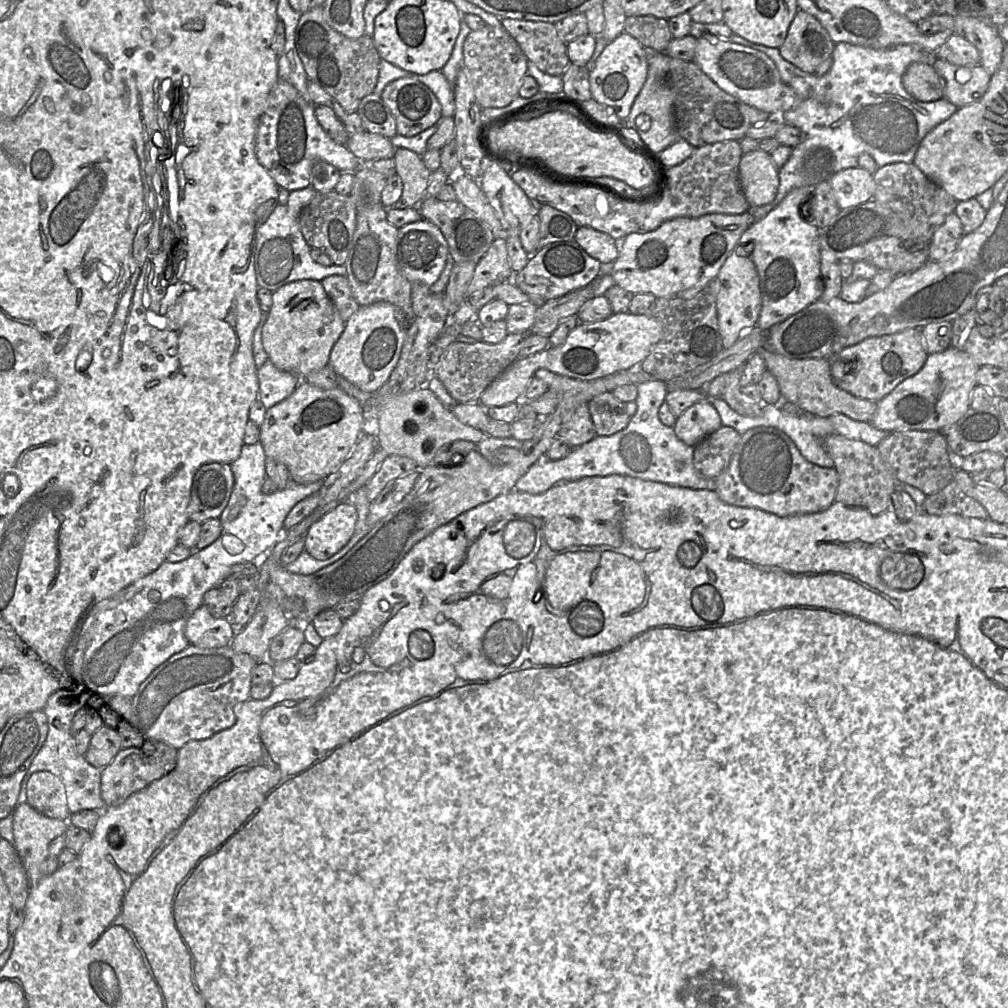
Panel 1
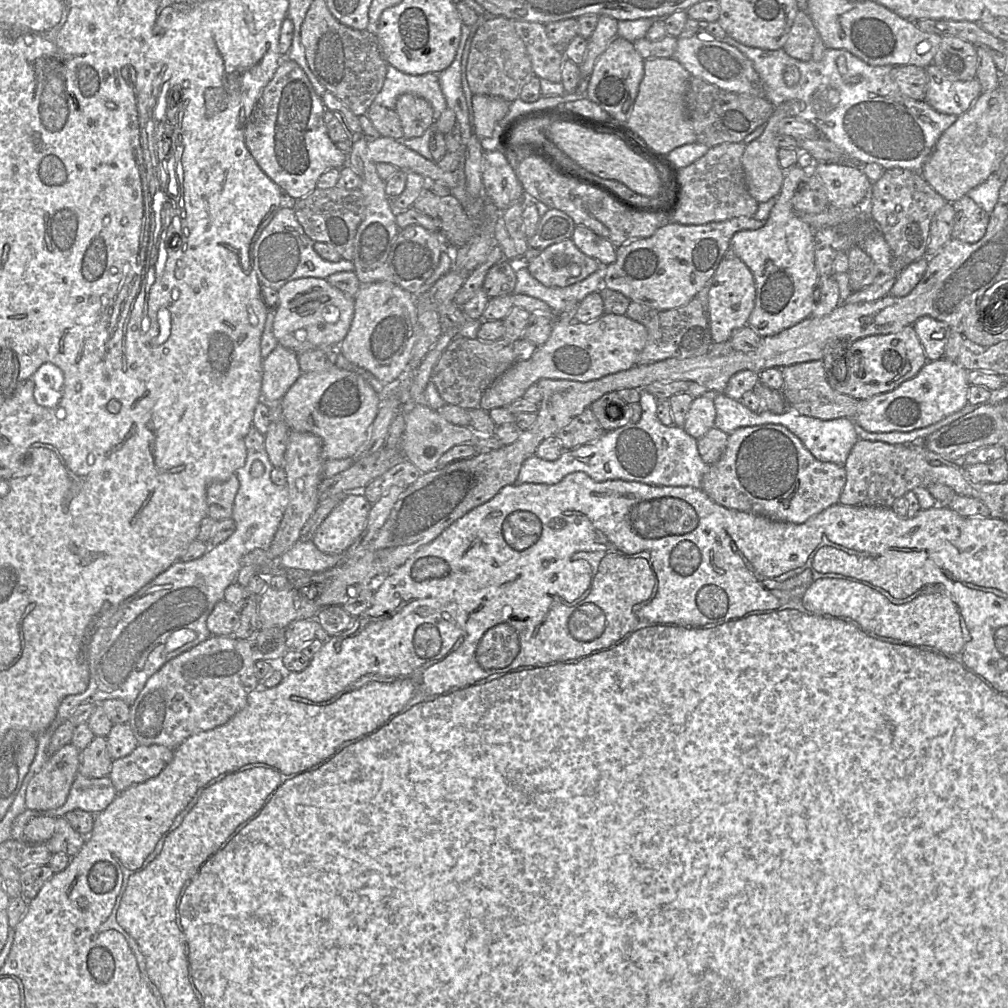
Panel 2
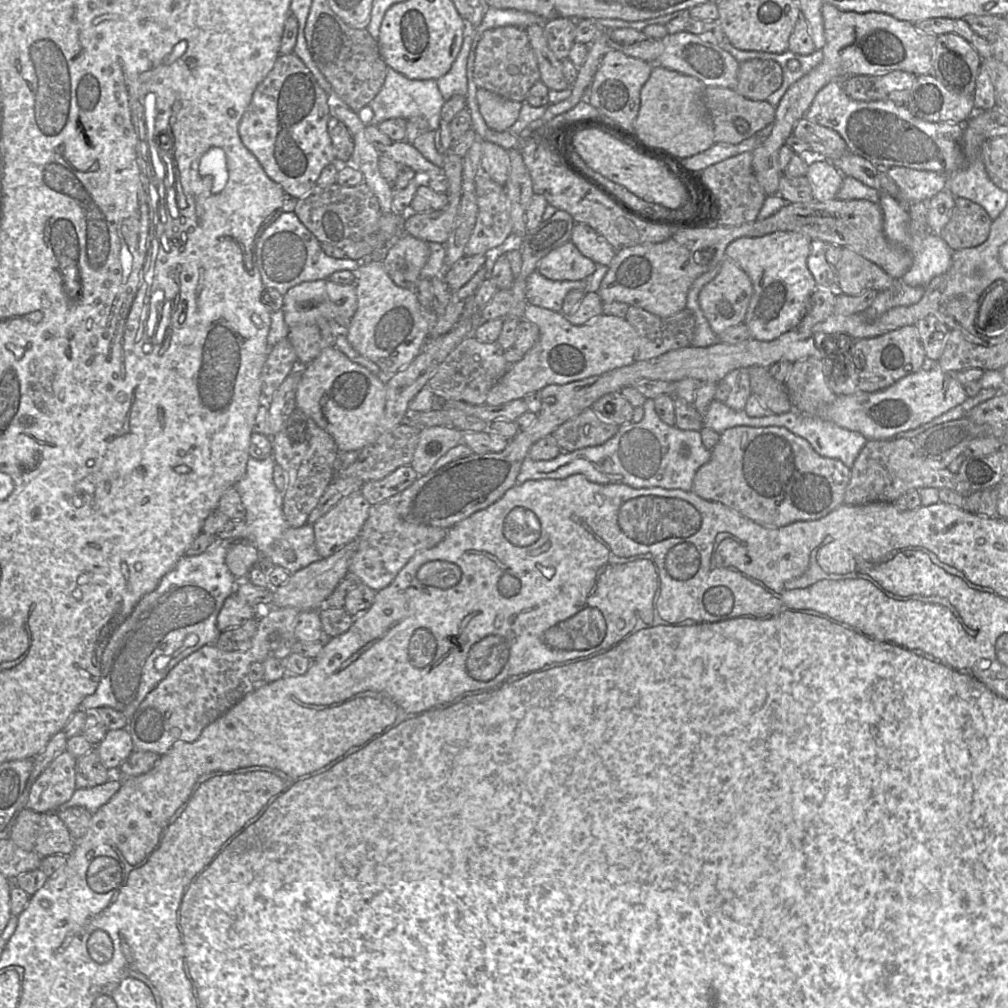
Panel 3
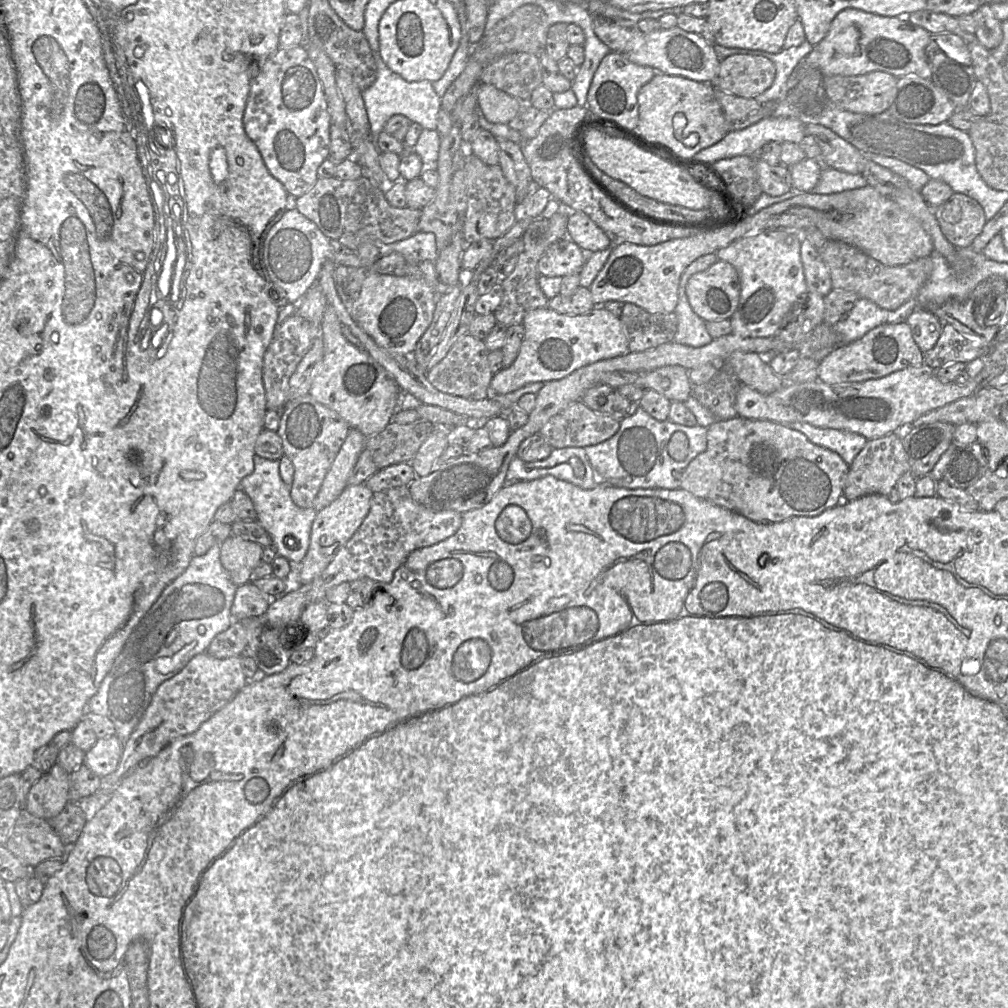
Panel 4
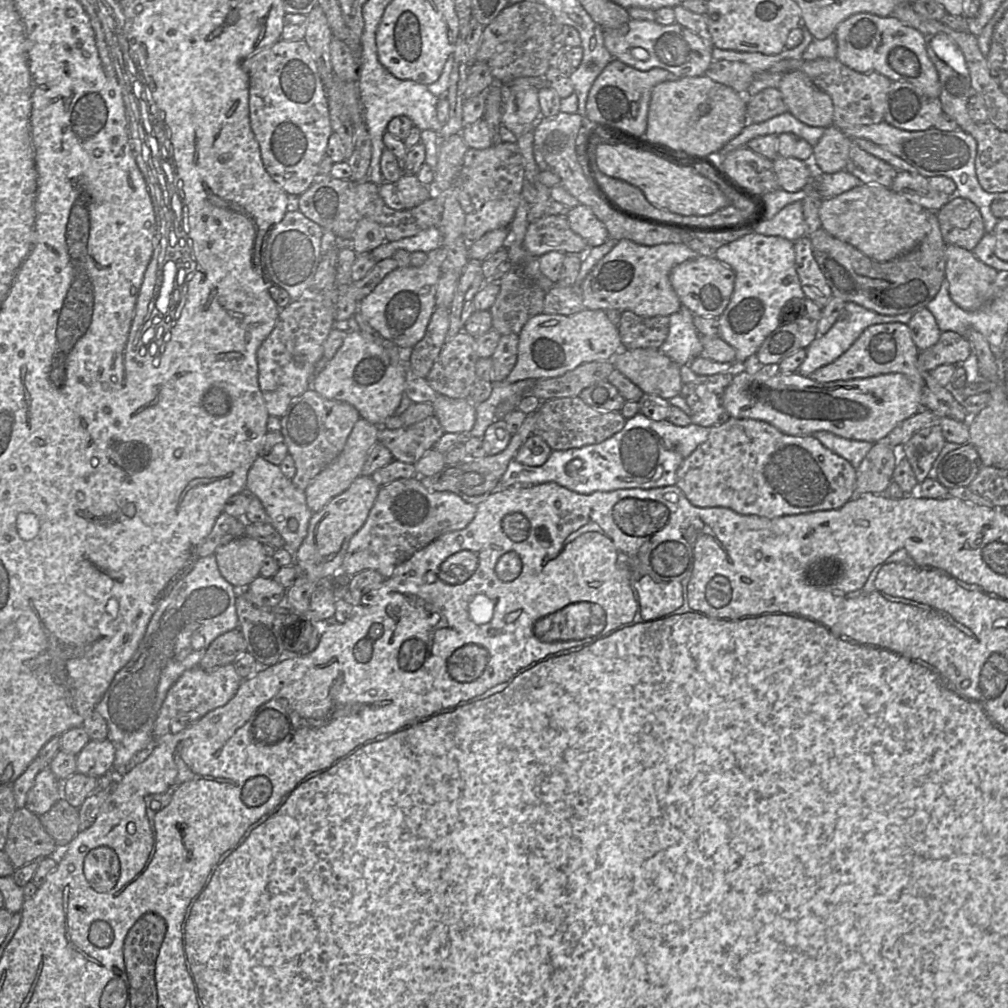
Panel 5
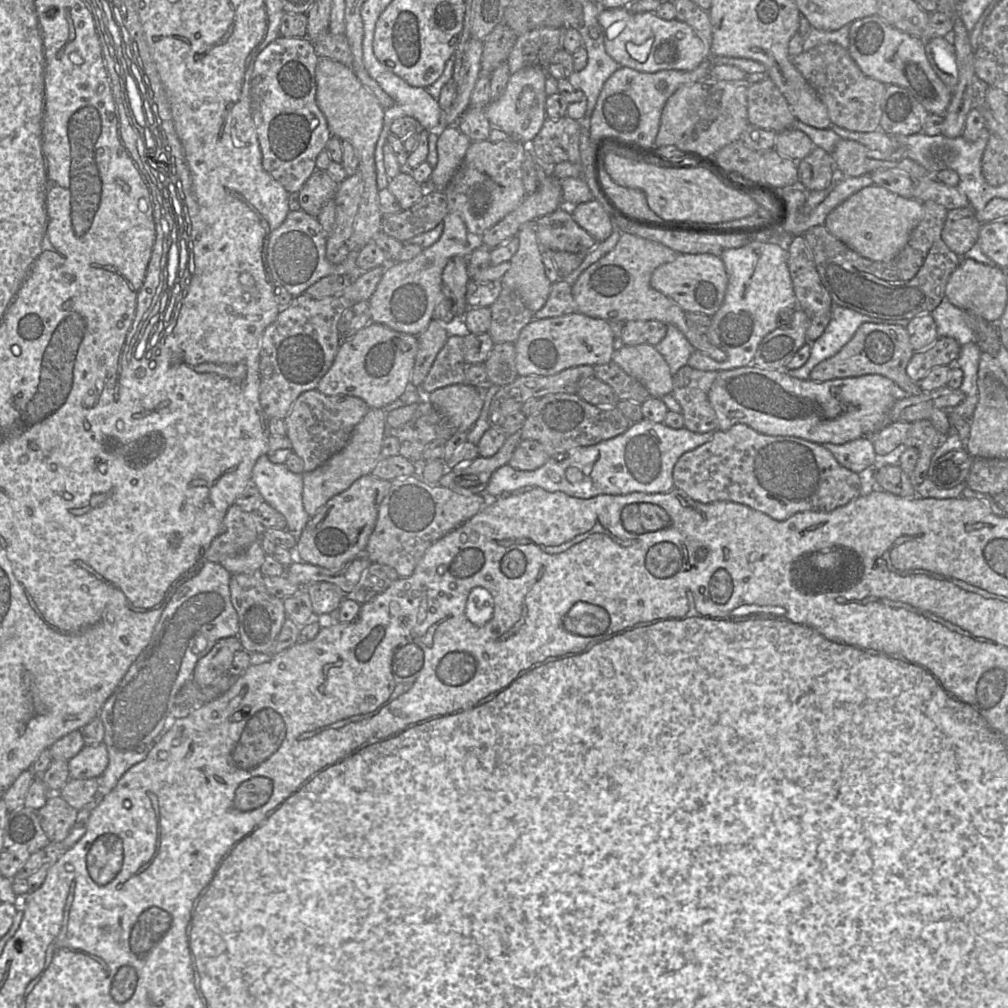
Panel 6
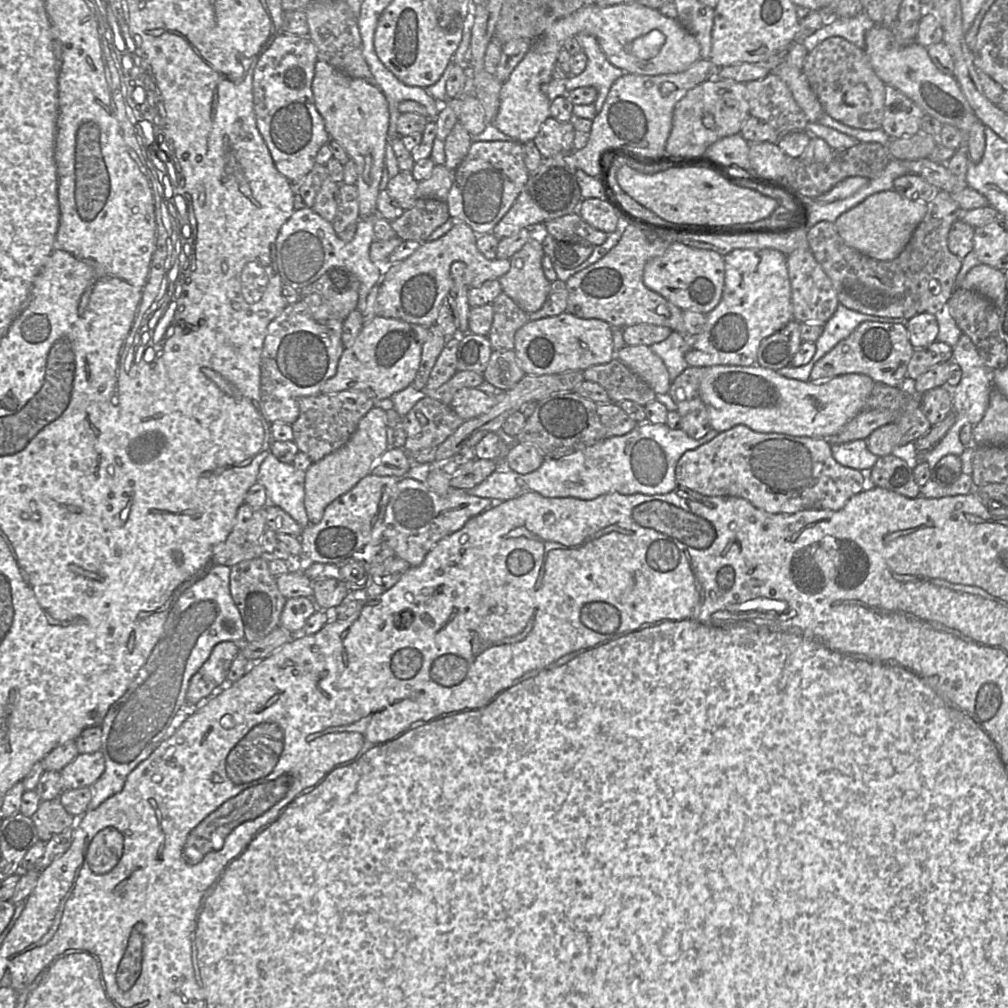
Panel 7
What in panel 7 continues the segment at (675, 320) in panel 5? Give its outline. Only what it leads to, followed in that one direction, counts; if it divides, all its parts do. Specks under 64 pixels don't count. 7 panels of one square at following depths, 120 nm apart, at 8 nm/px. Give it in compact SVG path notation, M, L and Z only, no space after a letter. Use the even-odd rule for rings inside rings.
M672 331L665 340L649 347L665 363L671 382L689 366L685 354L691 348L691 338L685 335Z

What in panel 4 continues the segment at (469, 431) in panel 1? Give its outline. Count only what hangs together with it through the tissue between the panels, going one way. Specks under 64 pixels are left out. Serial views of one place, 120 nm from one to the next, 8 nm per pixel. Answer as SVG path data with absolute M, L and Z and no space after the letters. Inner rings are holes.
M436 428L422 444L415 458L408 462L413 466L418 477L426 477L440 469L439 459L449 446L447 440L448 430Z

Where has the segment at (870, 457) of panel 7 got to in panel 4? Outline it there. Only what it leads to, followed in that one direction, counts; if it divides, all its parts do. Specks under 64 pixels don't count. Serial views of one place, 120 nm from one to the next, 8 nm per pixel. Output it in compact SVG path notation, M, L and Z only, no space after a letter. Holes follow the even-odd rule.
M792 423L788 425L806 435L812 443L839 454L849 466L868 441L862 435L848 431L819 428L808 423Z

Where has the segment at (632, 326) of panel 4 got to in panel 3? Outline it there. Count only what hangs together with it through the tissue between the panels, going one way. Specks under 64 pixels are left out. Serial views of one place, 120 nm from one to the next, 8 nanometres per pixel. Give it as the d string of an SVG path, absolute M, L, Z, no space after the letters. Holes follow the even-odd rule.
M629 306L625 319L638 334L635 361L649 360L668 351L691 346L696 319L688 308L660 317L640 307Z

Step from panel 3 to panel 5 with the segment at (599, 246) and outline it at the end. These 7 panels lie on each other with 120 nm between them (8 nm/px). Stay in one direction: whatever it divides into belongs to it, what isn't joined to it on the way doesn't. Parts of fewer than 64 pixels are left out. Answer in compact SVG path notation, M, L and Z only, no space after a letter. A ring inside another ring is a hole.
M579 204L571 208L567 219L571 229L587 242L589 248L600 246L610 239L605 225L588 206Z

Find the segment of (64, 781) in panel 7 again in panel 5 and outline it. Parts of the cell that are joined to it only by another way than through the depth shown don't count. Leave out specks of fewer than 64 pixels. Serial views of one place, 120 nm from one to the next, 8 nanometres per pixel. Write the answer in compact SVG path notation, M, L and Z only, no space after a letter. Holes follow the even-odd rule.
M90 740L76 756L76 772L99 778L111 772L114 758L110 740Z

